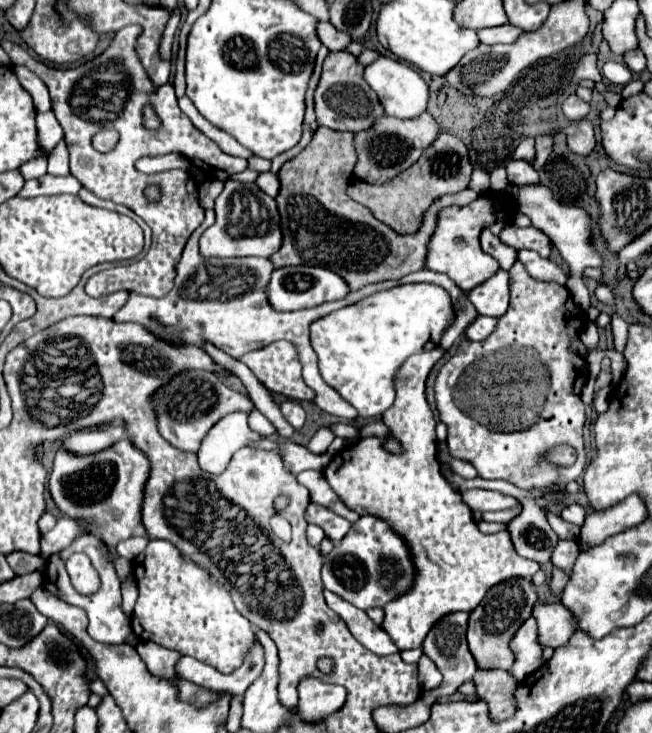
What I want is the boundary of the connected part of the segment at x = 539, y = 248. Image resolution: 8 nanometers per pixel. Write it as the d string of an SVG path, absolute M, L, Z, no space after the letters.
M508 222L500 232L500 240L516 250L526 248L526 250L538 252L542 258L550 256L550 238L534 226L518 228L514 222Z

